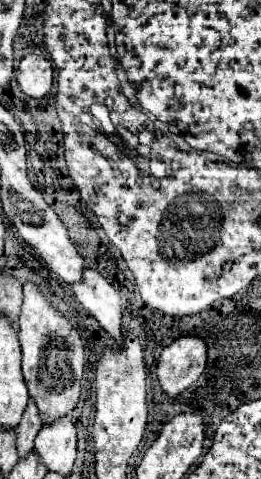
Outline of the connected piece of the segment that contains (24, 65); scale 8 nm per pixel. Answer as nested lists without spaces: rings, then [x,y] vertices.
[[[29,54],[21,58],[17,70],[17,84],[29,98],[43,98],[49,94],[53,84],[53,66],[49,60]]]

